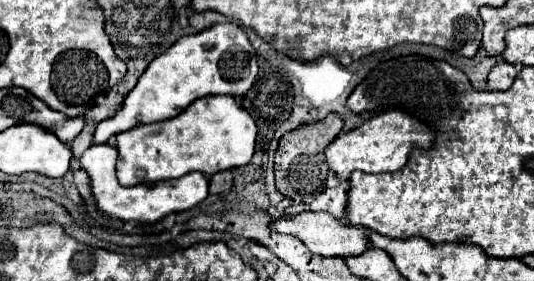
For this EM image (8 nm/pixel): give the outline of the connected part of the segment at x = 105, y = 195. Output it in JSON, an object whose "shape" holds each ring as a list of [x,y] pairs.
{"shape":[[[93,144],[81,156],[81,168],[91,176],[93,196],[97,200],[97,208],[119,220],[135,220],[135,222],[157,222],[171,212],[181,212],[197,206],[209,194],[209,182],[201,172],[191,172],[179,180],[165,180],[155,184],[139,184],[139,186],[119,186],[113,160],[117,160],[117,148],[111,144]]]}

